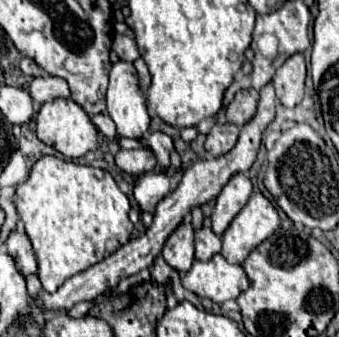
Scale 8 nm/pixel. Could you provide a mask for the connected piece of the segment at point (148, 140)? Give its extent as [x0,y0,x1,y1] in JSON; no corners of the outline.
[142,133,174,173]

